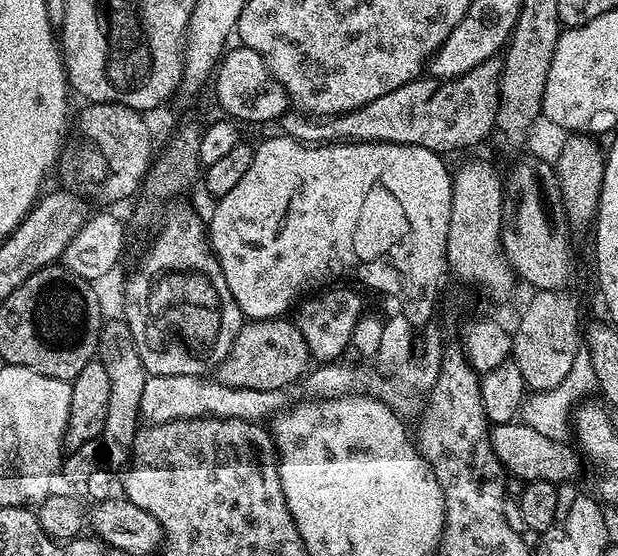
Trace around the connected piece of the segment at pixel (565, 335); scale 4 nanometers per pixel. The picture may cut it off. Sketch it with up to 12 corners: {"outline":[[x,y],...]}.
{"outline":[[543,289],[512,329],[527,390],[564,383],[580,357],[570,297]]}

